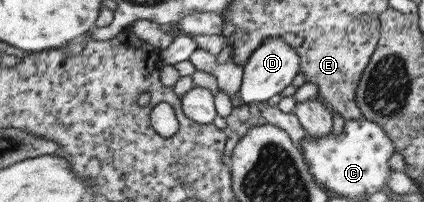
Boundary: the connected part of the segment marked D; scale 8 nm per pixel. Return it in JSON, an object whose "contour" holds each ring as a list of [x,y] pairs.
{"contour":[[[271,38],[263,42],[243,65],[238,102],[267,102],[274,95],[281,94],[286,87],[292,85],[295,75],[300,73],[300,62],[299,54],[281,38]]]}

